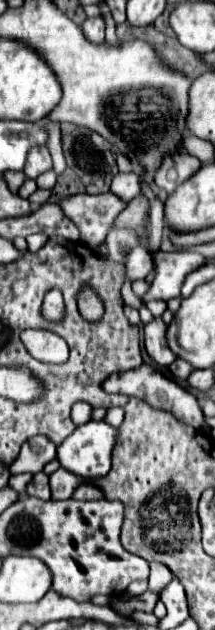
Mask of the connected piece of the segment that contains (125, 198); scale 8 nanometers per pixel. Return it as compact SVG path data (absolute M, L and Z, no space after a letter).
M130 172L130 174L116 174L110 186L110 192L116 194L122 202L130 202L132 198L136 198L140 194L140 182L138 182L138 174Z

